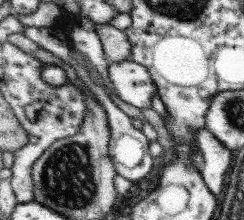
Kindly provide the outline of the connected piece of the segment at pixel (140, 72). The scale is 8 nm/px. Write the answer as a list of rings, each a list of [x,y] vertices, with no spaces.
[[[133,60],[110,63],[109,78],[121,100],[139,109],[152,108],[158,88],[143,63]]]

